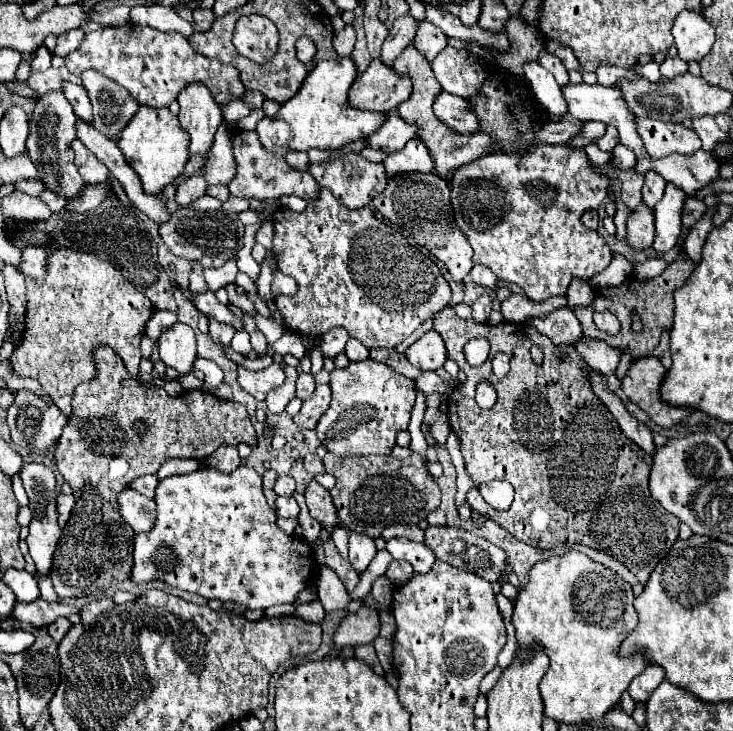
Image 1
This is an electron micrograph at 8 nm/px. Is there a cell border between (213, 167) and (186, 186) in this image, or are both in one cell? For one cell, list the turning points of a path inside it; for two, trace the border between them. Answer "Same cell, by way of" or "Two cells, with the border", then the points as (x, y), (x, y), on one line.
Two cells, with the border (184, 174), (192, 175), (195, 174), (197, 171), (202, 170), (206, 182), (208, 183), (208, 186)

